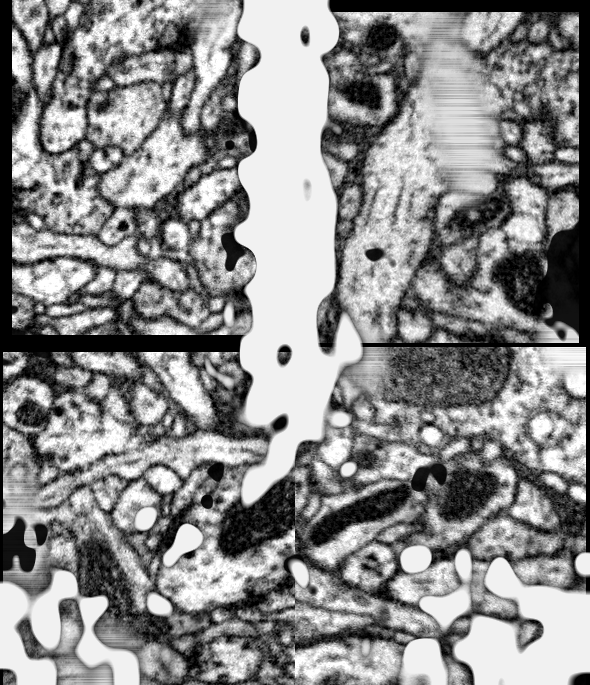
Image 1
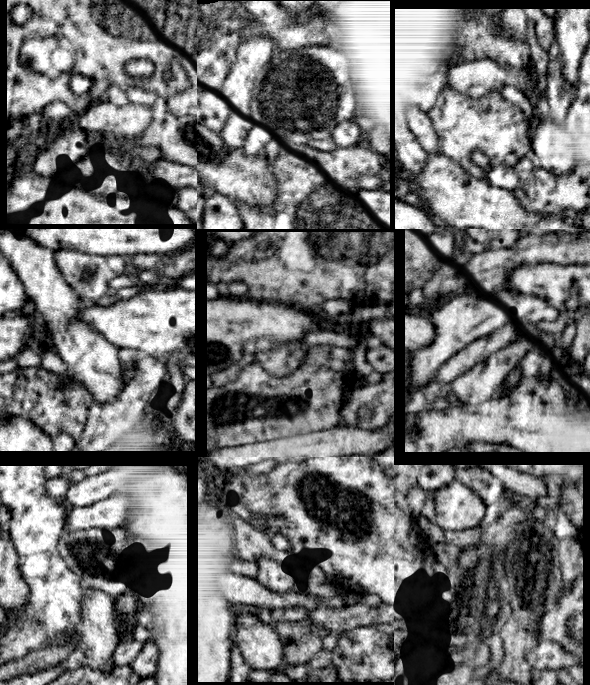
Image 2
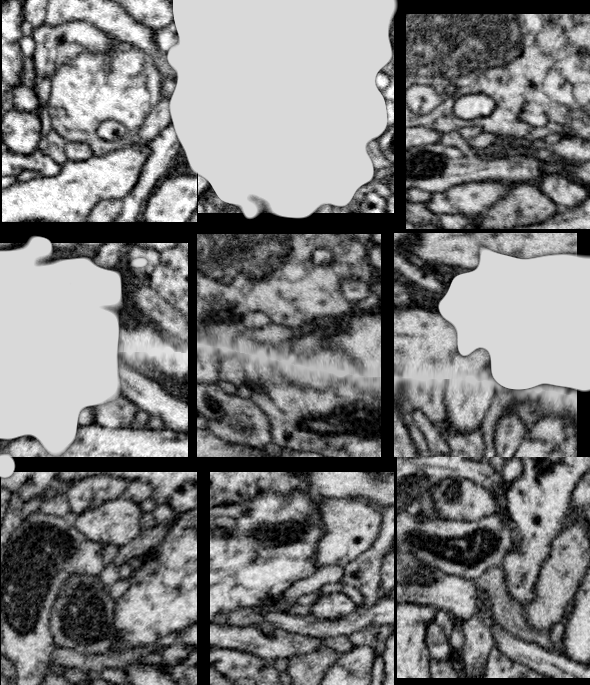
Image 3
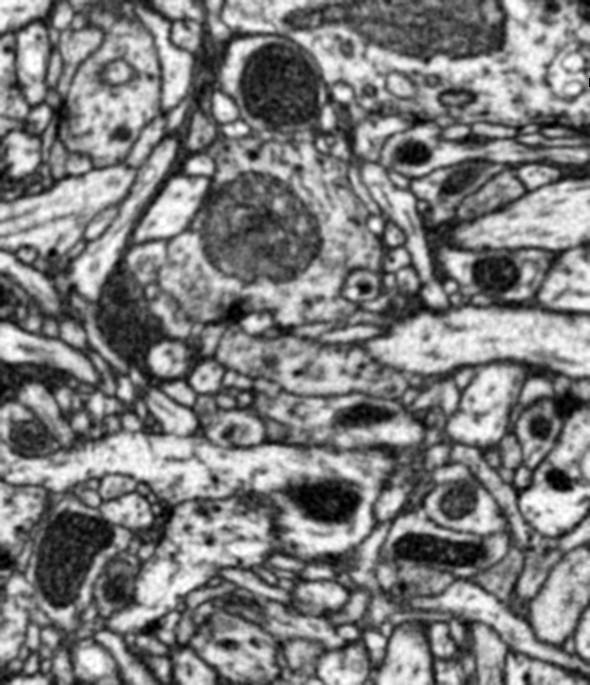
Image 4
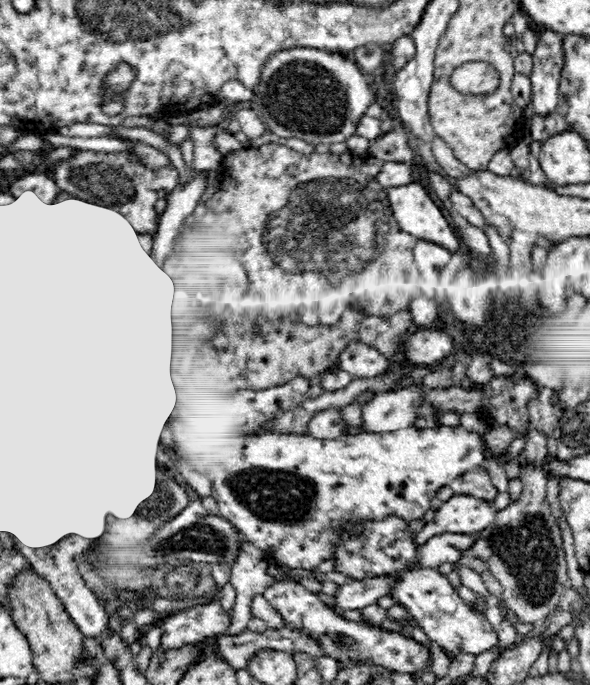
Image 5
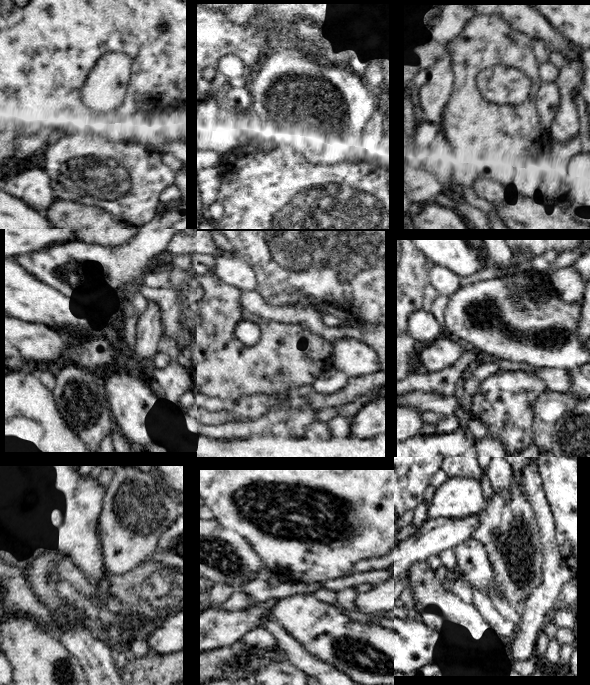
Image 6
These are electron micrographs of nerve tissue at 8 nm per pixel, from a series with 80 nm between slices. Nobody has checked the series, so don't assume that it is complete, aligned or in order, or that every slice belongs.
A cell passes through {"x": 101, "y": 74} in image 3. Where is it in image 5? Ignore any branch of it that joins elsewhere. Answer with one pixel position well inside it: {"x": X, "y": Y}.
{"x": 474, "y": 128}

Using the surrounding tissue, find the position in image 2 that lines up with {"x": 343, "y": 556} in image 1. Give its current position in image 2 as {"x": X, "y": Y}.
{"x": 249, "y": 212}

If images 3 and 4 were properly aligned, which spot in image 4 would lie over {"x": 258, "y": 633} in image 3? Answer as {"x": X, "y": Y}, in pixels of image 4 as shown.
{"x": 251, "y": 600}

